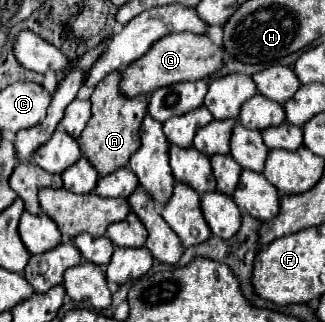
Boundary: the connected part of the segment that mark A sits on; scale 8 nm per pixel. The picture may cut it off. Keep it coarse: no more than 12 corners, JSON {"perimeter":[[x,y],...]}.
{"perimeter":[[120,72],[92,92],[82,154],[108,176],[140,148],[146,98],[118,94]]}

